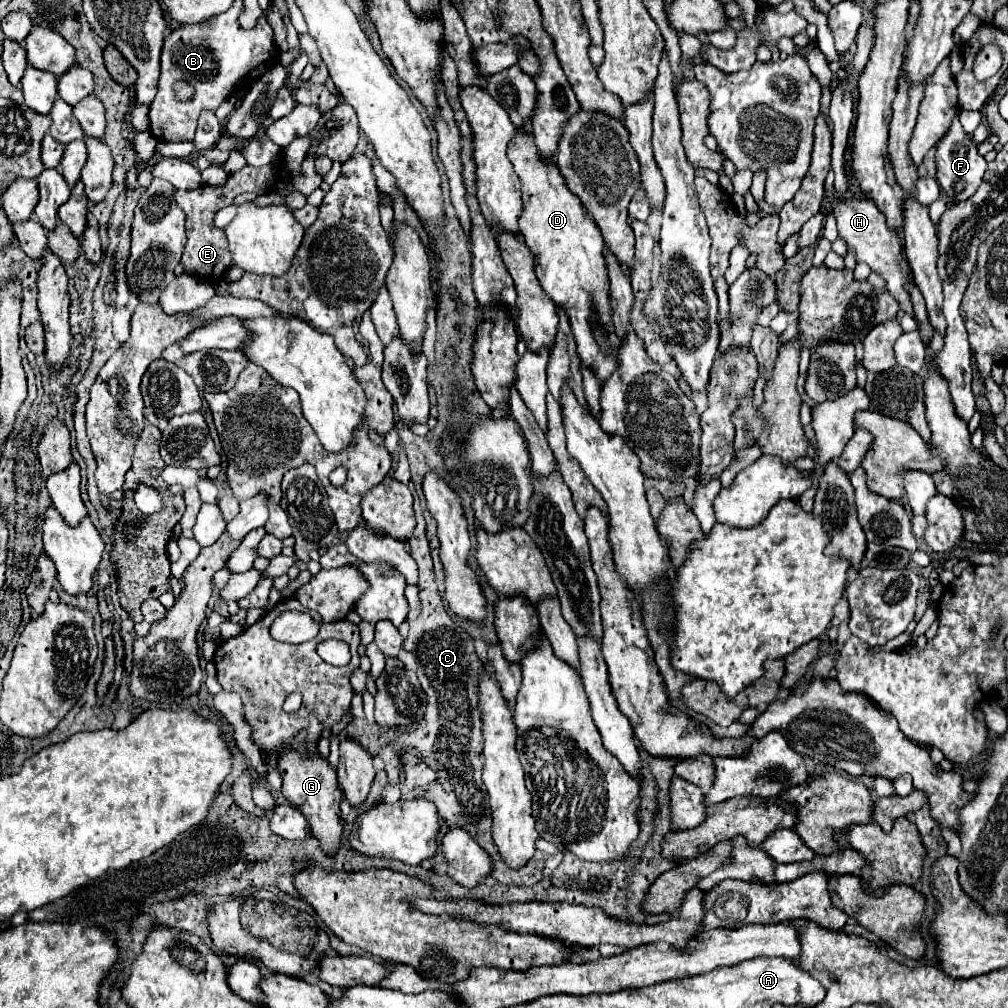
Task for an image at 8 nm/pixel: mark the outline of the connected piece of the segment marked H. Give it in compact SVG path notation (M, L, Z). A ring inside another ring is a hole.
M835 200L833 214L837 218L839 236L845 238L849 248L855 248L857 262L865 262L871 266L873 272L883 274L883 278L887 280L889 292L899 300L901 310L911 316L913 306L909 302L909 292L905 286L913 282L913 274L911 274L909 262L905 260L905 246L903 246L901 234L887 226L885 216L881 216L881 210L873 204L873 200Z

